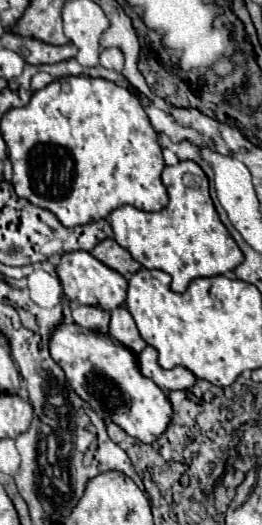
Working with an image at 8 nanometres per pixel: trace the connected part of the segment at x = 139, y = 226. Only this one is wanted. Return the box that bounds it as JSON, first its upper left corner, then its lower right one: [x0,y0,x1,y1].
[110,160,244,292]

